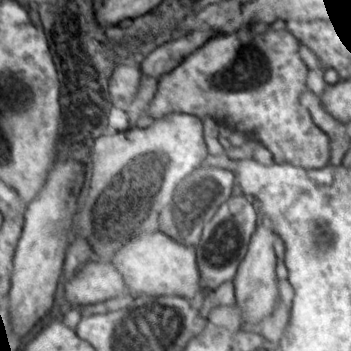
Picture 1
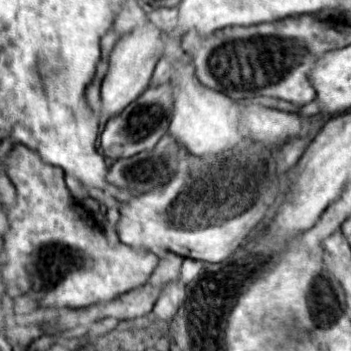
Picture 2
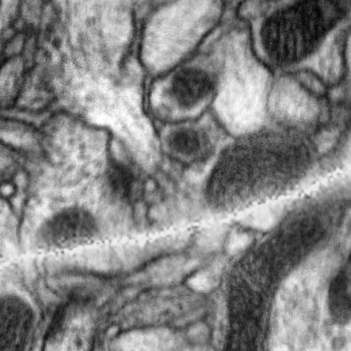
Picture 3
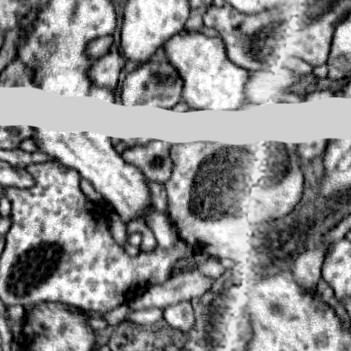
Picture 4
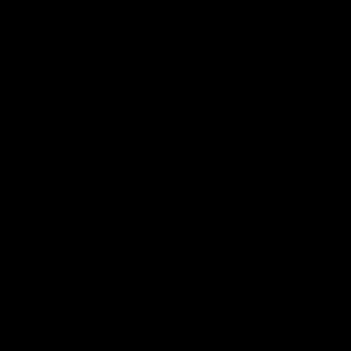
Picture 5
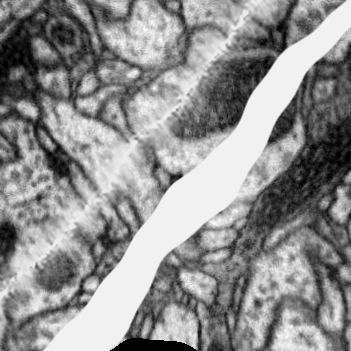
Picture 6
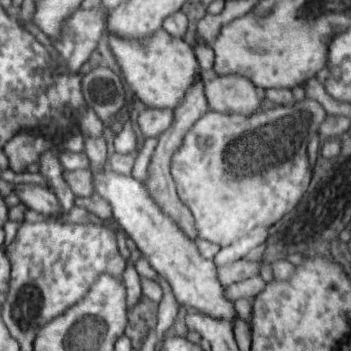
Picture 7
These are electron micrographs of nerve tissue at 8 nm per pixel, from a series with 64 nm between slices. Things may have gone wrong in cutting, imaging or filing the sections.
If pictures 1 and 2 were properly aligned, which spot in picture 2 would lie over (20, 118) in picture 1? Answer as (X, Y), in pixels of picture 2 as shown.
(290, 304)

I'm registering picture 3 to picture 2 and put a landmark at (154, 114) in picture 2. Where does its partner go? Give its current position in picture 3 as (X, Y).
(202, 81)

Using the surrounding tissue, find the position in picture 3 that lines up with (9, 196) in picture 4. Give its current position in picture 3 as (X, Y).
(26, 164)

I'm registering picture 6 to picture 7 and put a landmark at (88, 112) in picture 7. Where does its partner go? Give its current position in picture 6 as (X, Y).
(48, 55)

